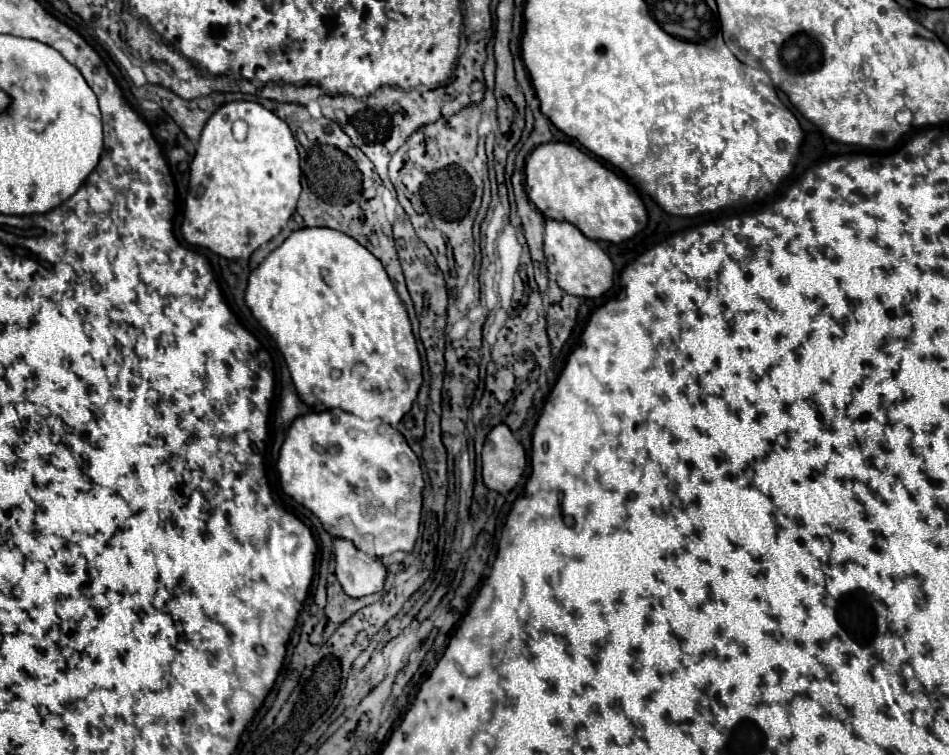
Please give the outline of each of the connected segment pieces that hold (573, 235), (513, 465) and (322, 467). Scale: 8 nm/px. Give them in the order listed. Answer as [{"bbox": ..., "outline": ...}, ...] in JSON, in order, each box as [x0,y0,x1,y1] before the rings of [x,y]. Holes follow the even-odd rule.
[{"bbox":[544,219,614,297],"outline":[[[552,219],[546,221],[544,255],[546,255],[550,279],[554,279],[560,285],[560,289],[564,289],[568,295],[600,297],[612,287],[614,265],[610,257],[600,249],[596,241],[584,237],[580,229],[576,229],[568,221],[552,221]]]},{"bbox":[482,425,526,493],"outline":[[[496,425],[484,441],[482,477],[488,489],[506,493],[516,487],[526,469],[522,443],[512,435],[508,425]]]},{"bbox":[276,409,424,565],"outline":[[[342,409],[308,413],[298,417],[288,429],[280,457],[276,461],[276,469],[280,473],[282,491],[310,509],[320,519],[324,531],[330,537],[352,541],[356,549],[366,551],[370,557],[376,557],[382,565],[388,565],[390,555],[396,551],[412,553],[420,527],[424,477],[420,459],[414,455],[398,429],[380,419],[364,421]],[[364,535],[370,535],[372,539],[368,541],[364,539]]]}]

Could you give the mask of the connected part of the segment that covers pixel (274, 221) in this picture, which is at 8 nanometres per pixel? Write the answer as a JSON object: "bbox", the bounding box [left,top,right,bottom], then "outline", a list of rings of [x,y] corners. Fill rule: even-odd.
{"bbox":[182,101,302,259],"outline":[[[232,101],[222,105],[204,125],[196,157],[190,165],[190,189],[186,199],[186,217],[182,223],[184,239],[226,259],[248,259],[262,243],[278,235],[292,217],[302,192],[301,175],[296,139],[278,115],[254,101]],[[236,119],[248,123],[248,135],[244,141],[238,141],[232,135],[232,123]]]}

